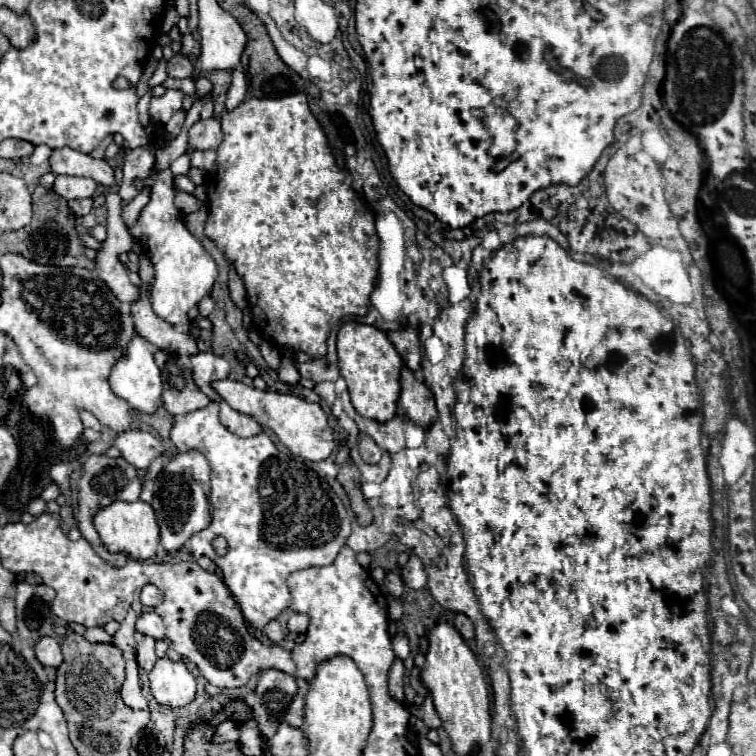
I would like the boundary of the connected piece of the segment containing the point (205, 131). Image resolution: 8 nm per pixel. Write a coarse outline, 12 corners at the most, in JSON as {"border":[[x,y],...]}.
{"border":[[216,118],[188,132],[190,150],[216,150],[224,140]]}

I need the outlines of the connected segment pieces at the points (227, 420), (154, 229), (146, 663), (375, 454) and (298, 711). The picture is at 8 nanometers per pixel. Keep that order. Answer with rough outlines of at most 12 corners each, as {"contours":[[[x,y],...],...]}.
{"contours":[[[220,402],[220,422],[238,436],[256,436],[262,426]],[[170,170],[128,232],[154,266],[150,302],[172,326],[210,294],[214,258],[174,206]],[[142,636],[136,648],[138,666],[152,670],[158,656],[154,652],[156,640]],[[360,434],[360,456],[366,464],[378,464],[382,452],[376,442]],[[294,696],[284,720],[294,728],[304,724],[304,698]]]}

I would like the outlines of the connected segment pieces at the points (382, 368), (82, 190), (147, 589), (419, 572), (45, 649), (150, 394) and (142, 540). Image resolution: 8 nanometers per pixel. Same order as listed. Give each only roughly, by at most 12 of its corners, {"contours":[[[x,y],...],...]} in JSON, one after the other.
{"contours":[[[370,324],[338,330],[340,374],[356,412],[396,414],[402,358]],[[58,176],[54,190],[66,200],[90,198],[96,190],[92,178]],[[154,584],[142,588],[140,600],[146,608],[162,602],[162,592]],[[418,556],[402,568],[402,580],[412,590],[426,586],[426,572]],[[42,636],[34,644],[36,656],[44,666],[62,664],[60,644]],[[134,334],[110,386],[132,408],[156,412],[162,396],[154,346]],[[114,500],[94,514],[104,548],[134,560],[156,556],[152,506]]]}

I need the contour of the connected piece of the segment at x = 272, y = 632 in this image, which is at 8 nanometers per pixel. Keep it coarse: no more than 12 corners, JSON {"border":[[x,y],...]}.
{"border":[[278,620],[264,626],[264,634],[278,644],[284,640],[284,628]]}

